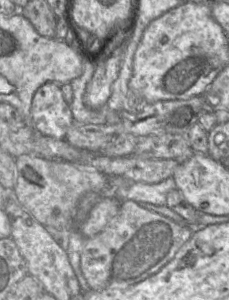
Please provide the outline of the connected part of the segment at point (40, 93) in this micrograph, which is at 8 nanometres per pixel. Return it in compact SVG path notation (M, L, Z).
M47 82L37 89L31 104L32 126L44 136L65 139L68 128L74 123L70 105L65 101L61 85Z

